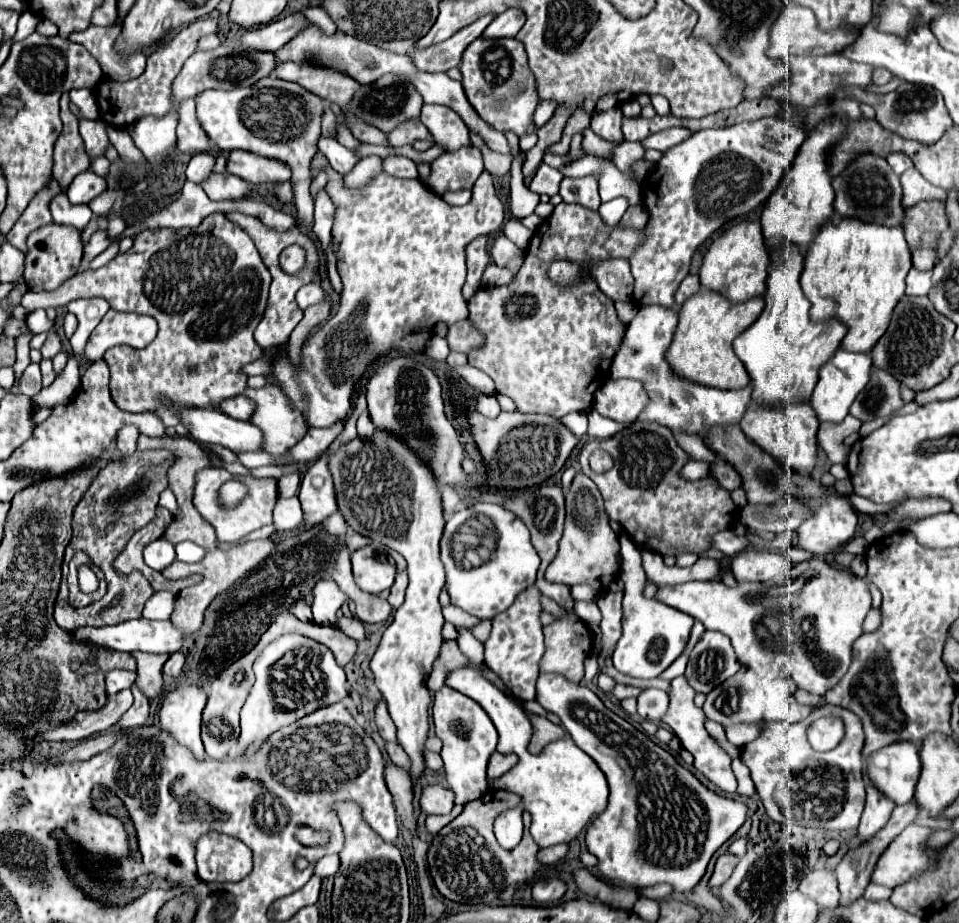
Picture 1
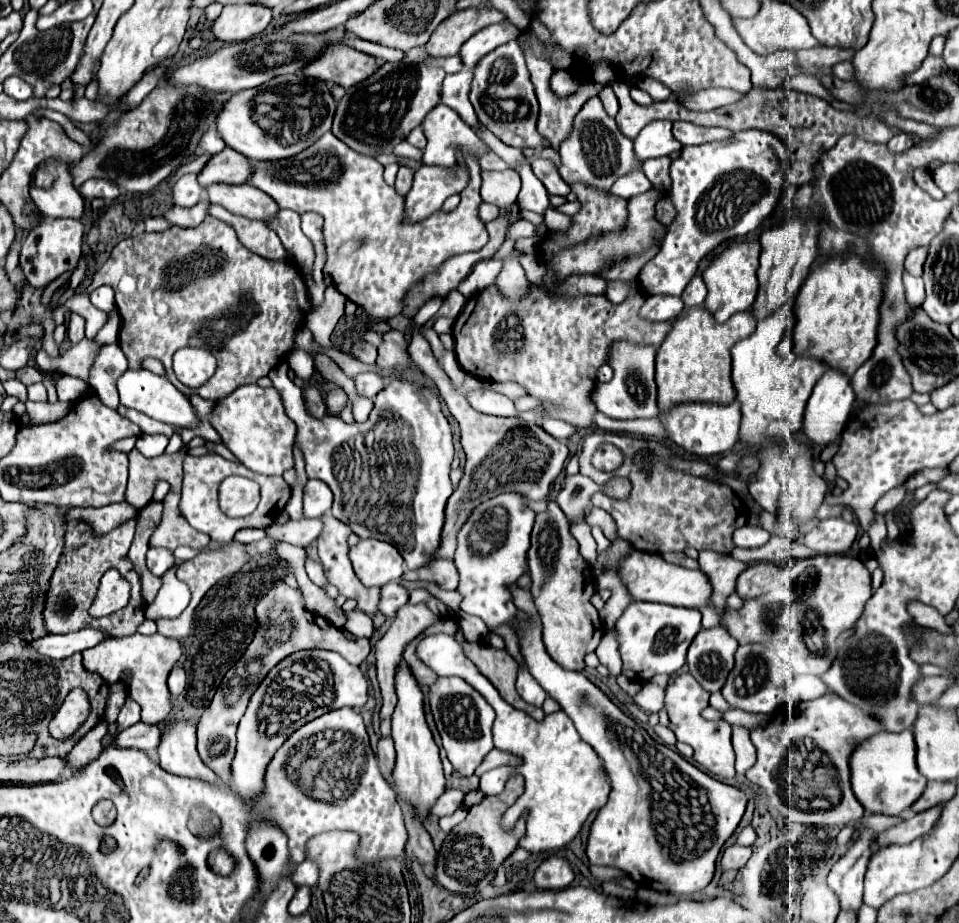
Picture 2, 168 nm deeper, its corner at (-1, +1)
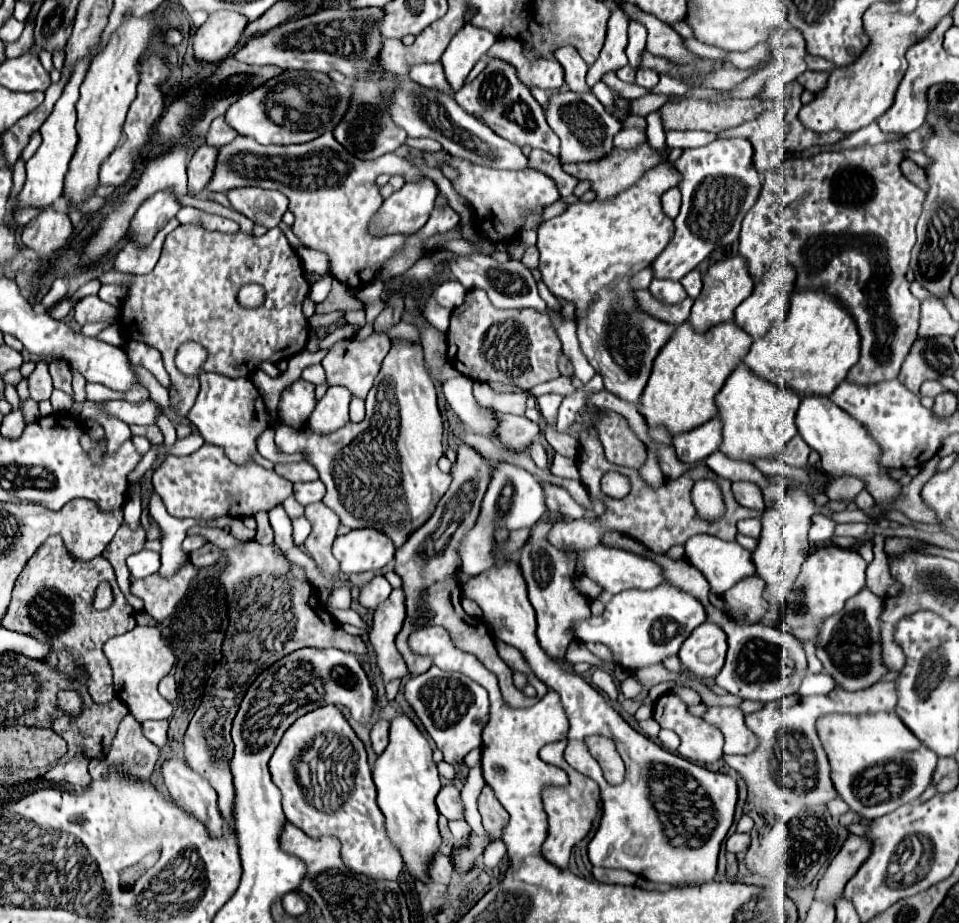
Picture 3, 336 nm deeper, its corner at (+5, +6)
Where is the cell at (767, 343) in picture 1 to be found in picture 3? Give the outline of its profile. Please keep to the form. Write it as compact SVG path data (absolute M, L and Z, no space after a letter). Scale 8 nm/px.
M740 363L730 375L714 403L718 409L718 419L722 421L720 453L730 459L752 461L780 457L786 443L798 433L794 417L800 405L800 397L794 391L786 391L778 385L772 385L770 381L756 377L744 363Z

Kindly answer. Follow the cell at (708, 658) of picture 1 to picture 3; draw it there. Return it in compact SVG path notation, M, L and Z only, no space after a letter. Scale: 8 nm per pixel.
M706 621L706 625L694 629L694 633L682 643L678 657L694 677L704 679L720 673L726 649L726 633L718 625Z

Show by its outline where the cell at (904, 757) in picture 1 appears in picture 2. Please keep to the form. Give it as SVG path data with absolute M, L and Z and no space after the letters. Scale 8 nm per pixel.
M912 730L900 734L878 732L876 736L864 740L852 752L852 790L856 798L868 812L876 814L900 814L906 810L926 788L926 778L916 768L916 746Z

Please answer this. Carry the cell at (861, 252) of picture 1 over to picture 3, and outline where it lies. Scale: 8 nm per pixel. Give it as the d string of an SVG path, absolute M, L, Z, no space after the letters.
M794 291L790 297L790 313L782 326L771 327L764 339L756 339L744 357L748 369L780 385L792 389L800 397L806 393L824 397L846 379L850 367L860 355L860 335L850 313L824 291Z

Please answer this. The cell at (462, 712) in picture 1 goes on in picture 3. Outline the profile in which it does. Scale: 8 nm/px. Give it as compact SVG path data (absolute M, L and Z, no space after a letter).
M432 665L426 673L414 675L404 685L404 697L422 721L436 747L444 753L446 763L460 763L472 749L482 745L482 729L488 723L488 693L476 681L462 673L442 671Z

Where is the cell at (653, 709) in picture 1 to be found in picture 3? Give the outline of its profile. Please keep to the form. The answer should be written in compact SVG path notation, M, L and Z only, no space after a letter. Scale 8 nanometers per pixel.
M626 677L626 679L620 683L620 691L622 691L622 695L624 695L626 699L632 699L632 697L636 697L636 695L642 691L642 687L638 685L636 679Z

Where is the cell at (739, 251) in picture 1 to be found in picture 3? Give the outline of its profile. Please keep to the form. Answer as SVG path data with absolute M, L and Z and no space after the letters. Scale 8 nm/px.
M730 257L724 259L716 265L712 265L708 269L708 273L702 277L704 281L704 289L698 295L698 299L694 301L692 313L688 317L688 323L698 331L698 333L706 333L710 327L718 325L718 323L726 323L726 321L734 321L734 309L752 293L754 281L750 279L750 273L746 271L746 263L742 257Z

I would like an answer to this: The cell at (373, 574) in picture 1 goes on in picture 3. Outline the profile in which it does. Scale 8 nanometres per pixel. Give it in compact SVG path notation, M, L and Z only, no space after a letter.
M352 529L336 537L332 553L346 575L380 571L394 559L394 543L378 529Z

